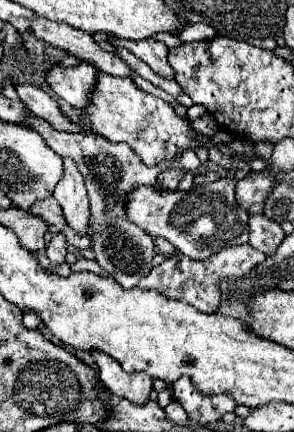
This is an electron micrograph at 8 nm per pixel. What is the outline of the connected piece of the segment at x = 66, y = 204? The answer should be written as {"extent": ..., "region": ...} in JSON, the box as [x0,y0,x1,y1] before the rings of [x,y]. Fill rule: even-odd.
{"extent":[53,158,89,236],"region":[[[63,158],[63,178],[55,186],[53,198],[61,204],[65,222],[83,236],[89,224],[89,196],[83,184],[83,176],[71,158]]]}

